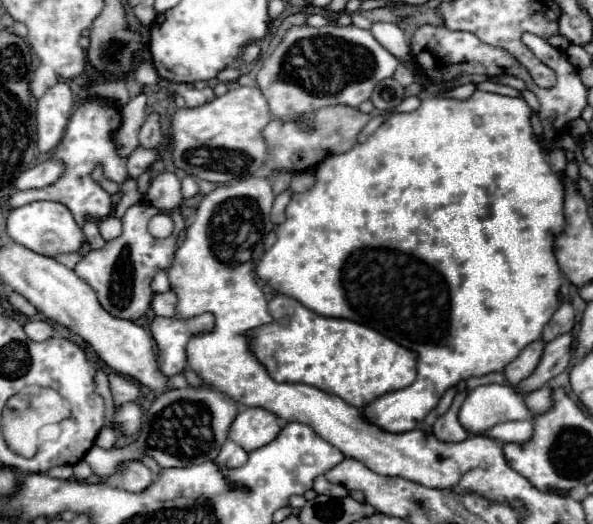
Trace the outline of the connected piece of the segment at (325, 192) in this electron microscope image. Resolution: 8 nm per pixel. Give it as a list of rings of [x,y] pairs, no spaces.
[[[475,91],[465,101],[449,97],[427,97],[415,111],[391,115],[365,143],[357,143],[347,153],[329,155],[317,167],[315,187],[293,195],[287,207],[287,219],[277,227],[277,241],[257,263],[257,275],[265,283],[271,283],[273,291],[295,297],[317,315],[349,319],[367,325],[417,355],[415,383],[401,391],[387,393],[363,409],[367,421],[381,425],[385,431],[403,433],[409,429],[419,429],[423,417],[437,407],[441,395],[449,387],[455,387],[459,381],[465,381],[469,377],[483,377],[493,371],[503,373],[503,369],[521,353],[523,347],[541,337],[543,327],[559,309],[557,293],[561,285],[561,271],[553,253],[553,245],[563,227],[563,185],[561,179],[551,171],[539,149],[539,143],[535,141],[531,129],[531,109],[525,99],[487,91]]]

